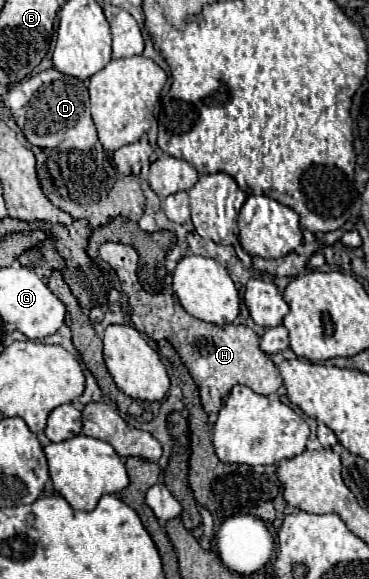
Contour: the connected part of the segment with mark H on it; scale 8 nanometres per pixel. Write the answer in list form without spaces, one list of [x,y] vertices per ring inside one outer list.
[[[104,243],[100,247],[100,257],[104,261],[110,263],[110,267],[116,271],[116,275],[120,277],[120,283],[122,283],[122,291],[128,295],[128,303],[132,307],[132,323],[138,331],[144,331],[150,339],[168,339],[172,343],[172,347],[178,351],[182,363],[186,365],[186,369],[190,371],[194,383],[198,385],[198,393],[200,393],[200,401],[202,401],[202,407],[204,411],[208,413],[208,419],[214,423],[216,421],[216,415],[224,403],[224,397],[228,395],[228,391],[234,387],[234,385],[246,385],[250,387],[252,391],[260,393],[260,395],[270,395],[270,393],[276,393],[278,387],[282,385],[282,377],[276,369],[276,365],[270,361],[270,357],[260,349],[258,345],[258,335],[246,327],[246,325],[224,325],[224,327],[218,327],[214,323],[206,323],[206,321],[200,321],[192,315],[188,315],[184,311],[184,307],[180,305],[178,297],[176,295],[150,295],[142,289],[142,285],[138,283],[137,269],[138,269],[138,254],[130,245],[122,245],[122,243]]]

